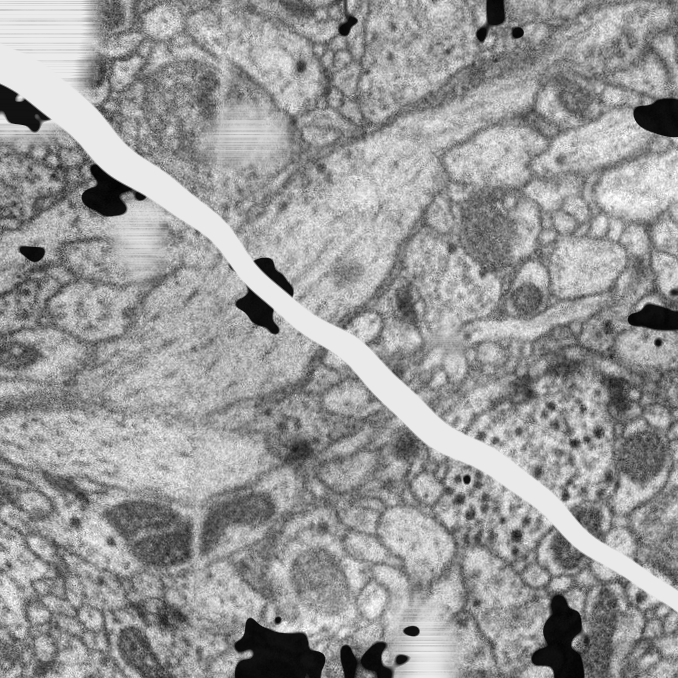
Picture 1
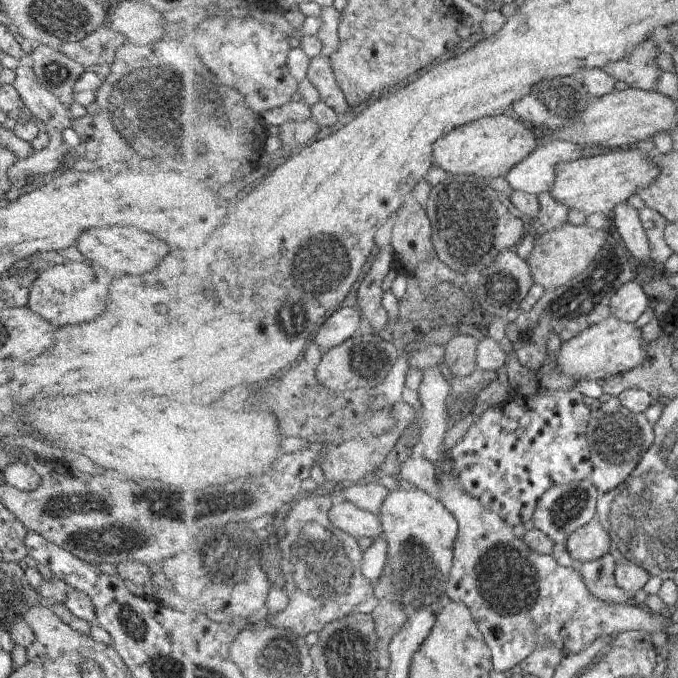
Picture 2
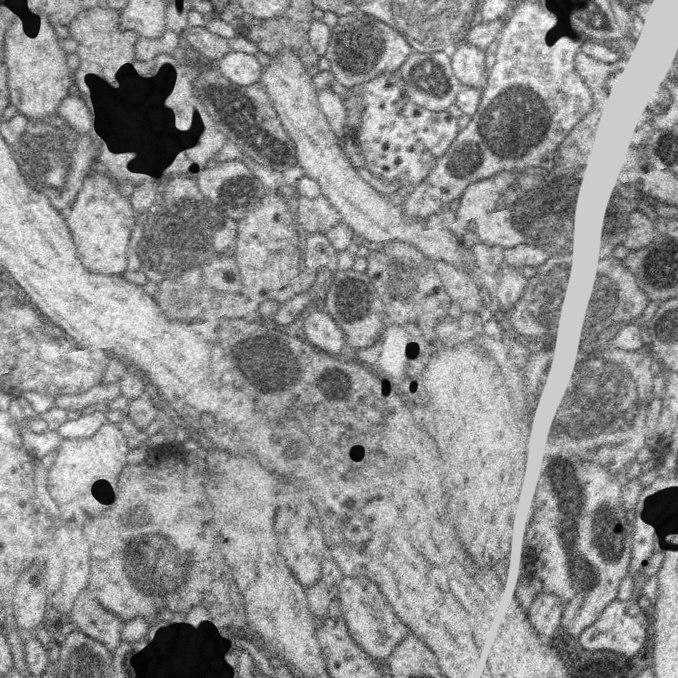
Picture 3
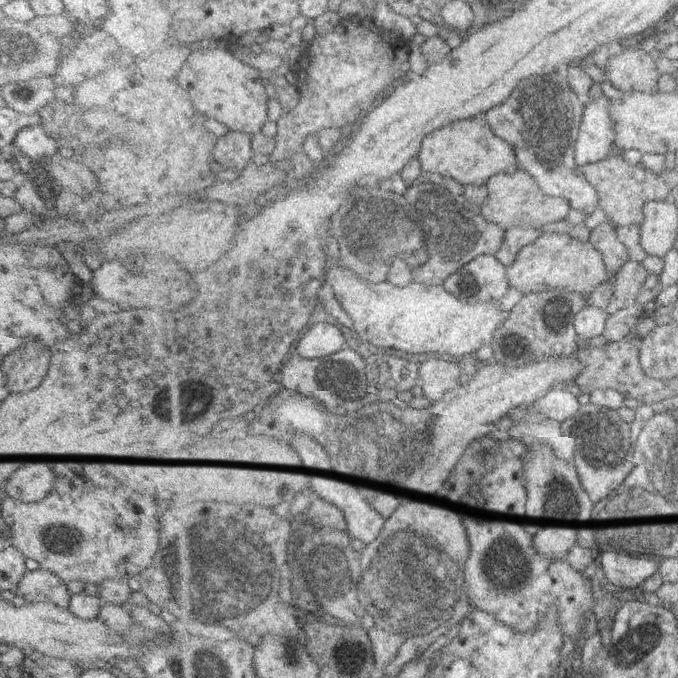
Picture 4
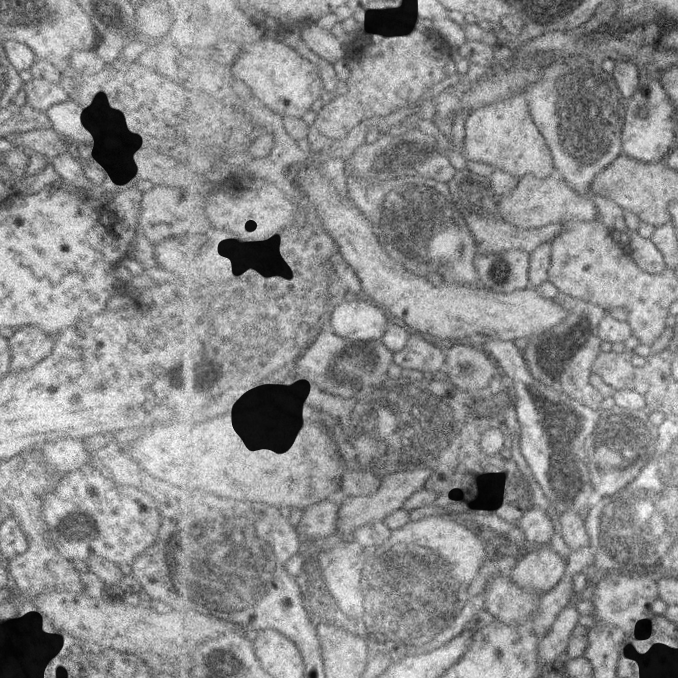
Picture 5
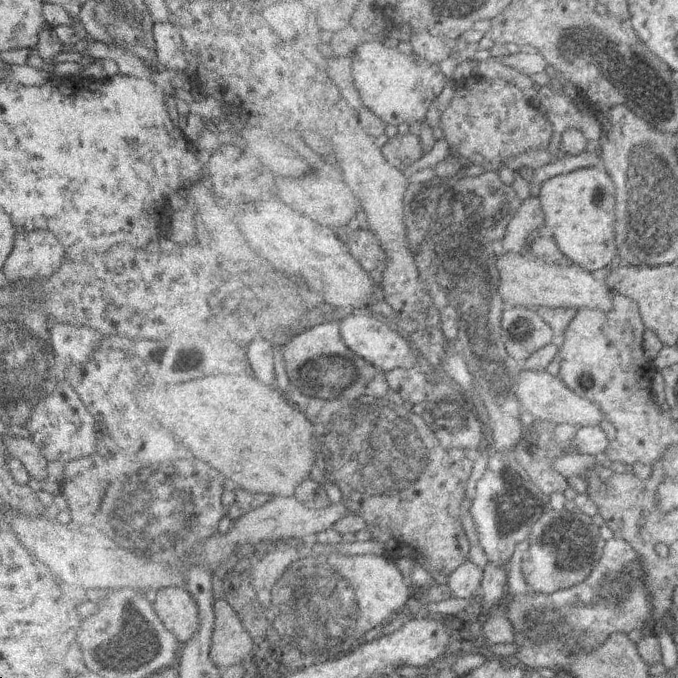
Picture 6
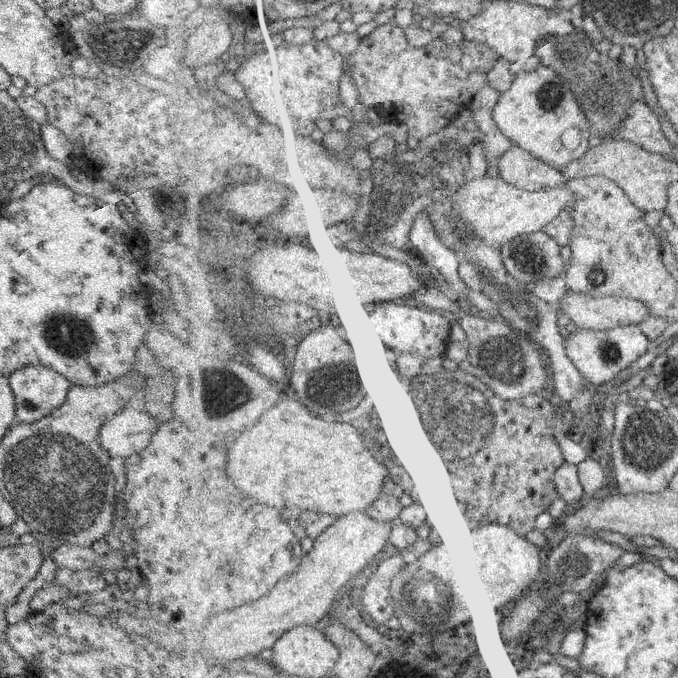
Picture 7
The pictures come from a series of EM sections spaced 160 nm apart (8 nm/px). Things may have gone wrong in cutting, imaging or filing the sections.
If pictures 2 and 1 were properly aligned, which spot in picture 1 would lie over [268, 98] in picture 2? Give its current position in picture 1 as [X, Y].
[299, 103]

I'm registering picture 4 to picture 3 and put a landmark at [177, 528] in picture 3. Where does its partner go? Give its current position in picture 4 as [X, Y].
[147, 163]

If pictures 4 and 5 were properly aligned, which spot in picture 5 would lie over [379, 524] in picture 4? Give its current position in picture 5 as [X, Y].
[381, 529]

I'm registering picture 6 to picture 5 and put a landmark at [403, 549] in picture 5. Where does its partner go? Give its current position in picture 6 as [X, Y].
[322, 558]

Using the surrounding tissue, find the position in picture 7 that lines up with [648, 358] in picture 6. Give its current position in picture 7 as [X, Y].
[646, 232]

